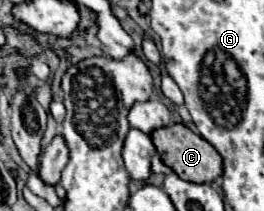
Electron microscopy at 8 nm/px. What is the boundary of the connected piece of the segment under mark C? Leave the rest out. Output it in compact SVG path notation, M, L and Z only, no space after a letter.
M171 125L171 127L161 127L151 135L153 145L157 147L157 153L161 155L163 163L171 167L181 179L191 181L191 183L211 183L223 173L223 159L217 153L217 149L207 143L203 137L193 133L185 125Z

